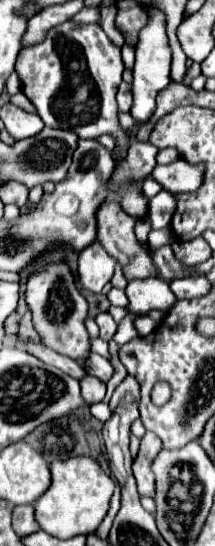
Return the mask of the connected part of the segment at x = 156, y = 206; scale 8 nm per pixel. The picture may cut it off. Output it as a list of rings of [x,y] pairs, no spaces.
[[[159,192],[157,196],[149,198],[149,204],[147,204],[147,216],[151,220],[151,226],[155,230],[161,230],[161,228],[167,228],[169,222],[171,222],[171,214],[175,210],[175,198],[173,194],[169,192]]]

